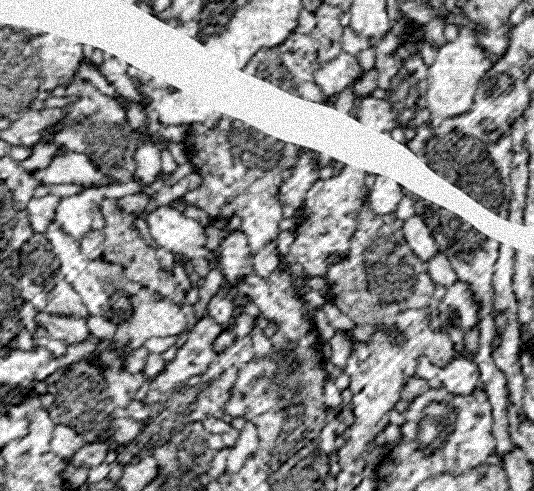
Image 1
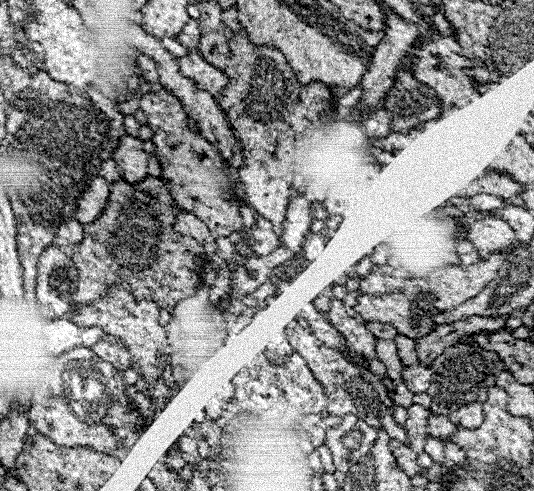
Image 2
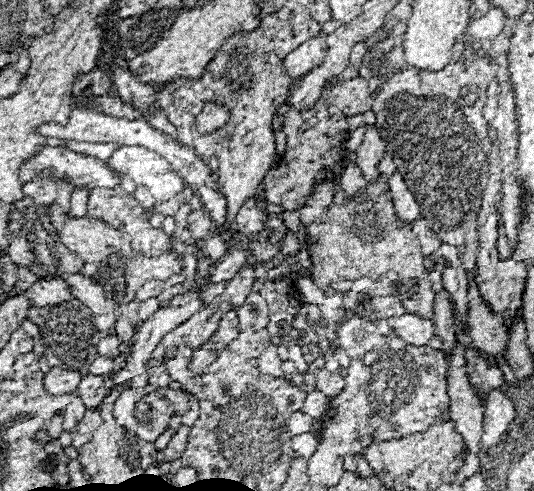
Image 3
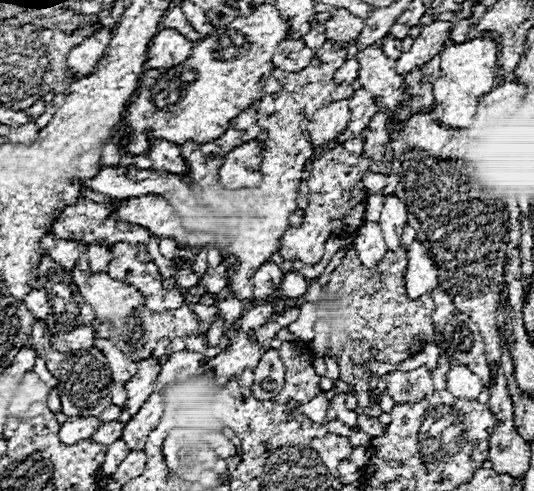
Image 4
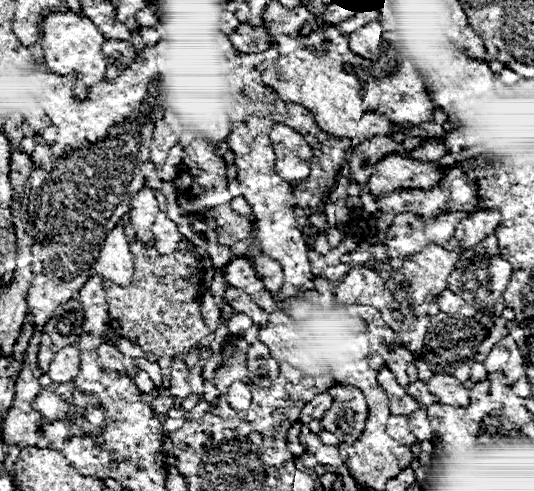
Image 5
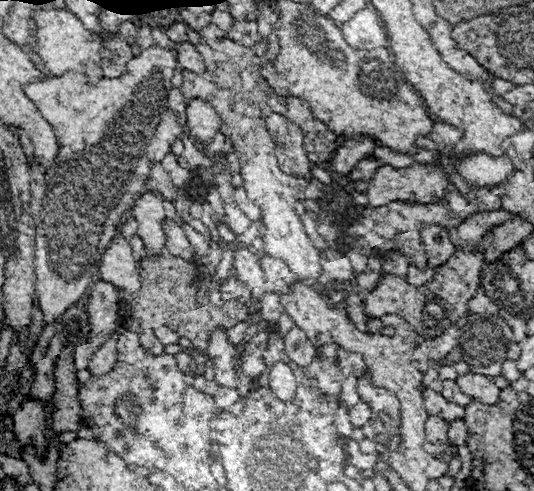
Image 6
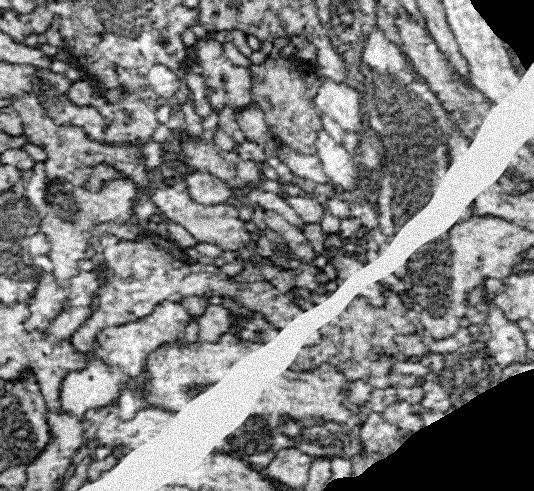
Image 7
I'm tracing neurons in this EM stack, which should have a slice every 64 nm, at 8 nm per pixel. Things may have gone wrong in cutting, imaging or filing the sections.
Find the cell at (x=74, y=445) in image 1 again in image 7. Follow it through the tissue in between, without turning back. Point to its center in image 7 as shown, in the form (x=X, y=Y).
(x=1, y=177)

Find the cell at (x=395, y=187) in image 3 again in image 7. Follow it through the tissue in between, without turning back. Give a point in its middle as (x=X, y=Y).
(x=340, y=103)

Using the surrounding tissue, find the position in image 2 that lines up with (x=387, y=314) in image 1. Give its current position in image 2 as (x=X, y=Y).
(x=137, y=284)

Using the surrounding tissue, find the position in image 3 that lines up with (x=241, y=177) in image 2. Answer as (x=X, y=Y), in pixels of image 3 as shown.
(x=271, y=153)

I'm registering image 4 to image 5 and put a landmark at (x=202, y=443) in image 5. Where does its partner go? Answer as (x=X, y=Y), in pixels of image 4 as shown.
(x=326, y=457)

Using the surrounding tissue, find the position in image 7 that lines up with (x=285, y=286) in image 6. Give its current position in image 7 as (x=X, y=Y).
(x=215, y=164)

